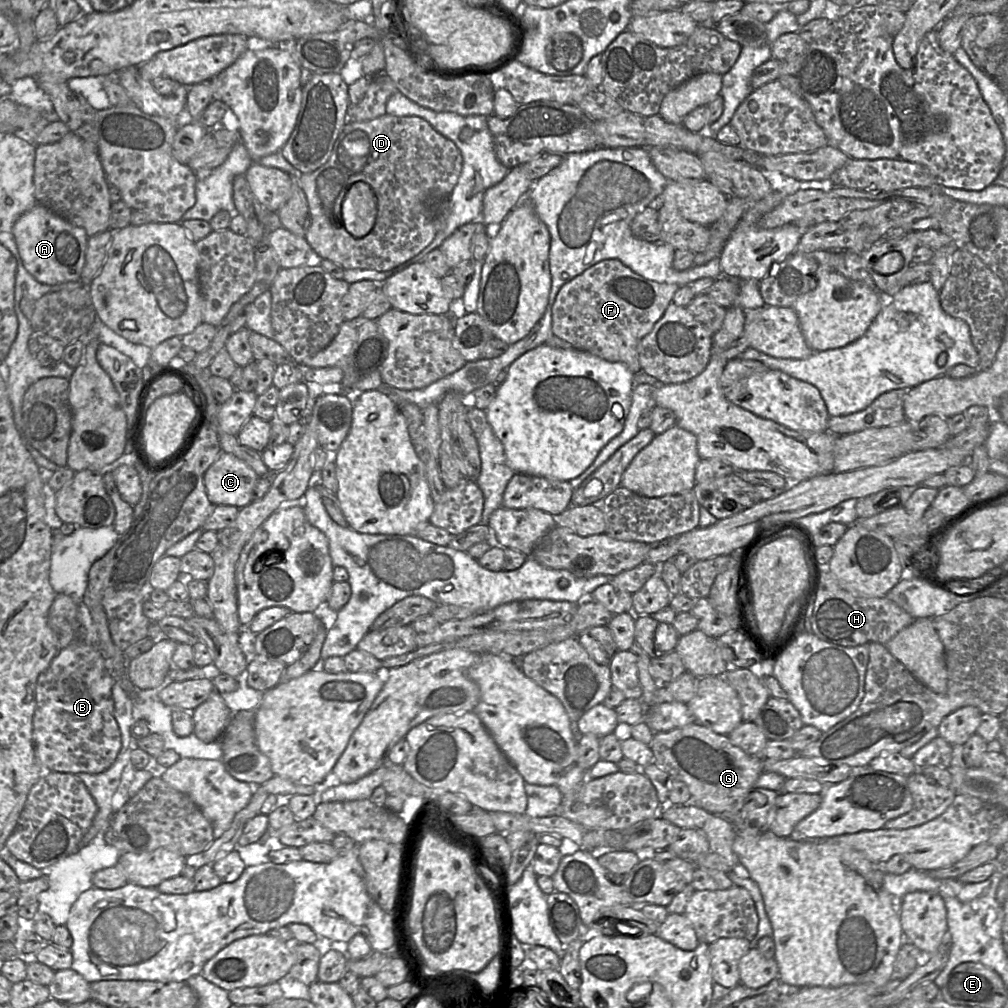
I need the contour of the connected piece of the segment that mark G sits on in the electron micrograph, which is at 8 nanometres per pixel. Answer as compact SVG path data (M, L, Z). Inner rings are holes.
M695 721L670 731L654 733L649 746L653 762L672 779L688 786L690 799L683 805L694 805L714 815L738 806L763 773L764 758L761 755L746 753L732 744L727 735L718 734Z

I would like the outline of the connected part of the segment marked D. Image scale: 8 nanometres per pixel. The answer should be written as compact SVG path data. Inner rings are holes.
M386 113L383 116L364 122L348 120L334 143L328 161L313 172L299 174L298 182L306 196L310 214L309 227L306 230L305 239L311 246L313 255L316 255L319 259L328 259L341 266L343 269L368 269L377 271L391 270L416 256L433 241L437 233L435 223L432 219L432 211L428 208L427 202L431 198L449 197L458 182L462 165L463 157L457 146L451 140L438 133L427 121L420 117L393 116ZM355 182L367 183L372 188L377 198L377 215L375 224L372 230L362 238L355 238L346 230L341 214L342 201L351 185Z

